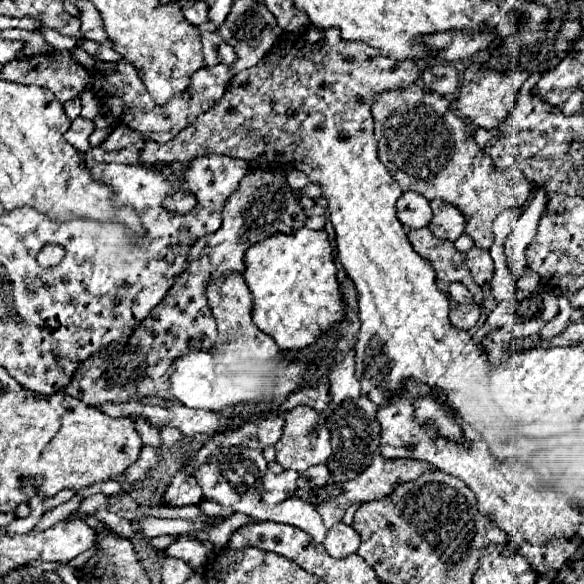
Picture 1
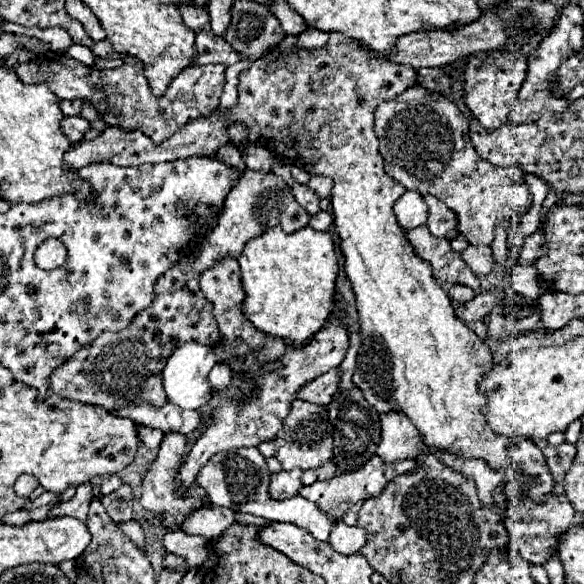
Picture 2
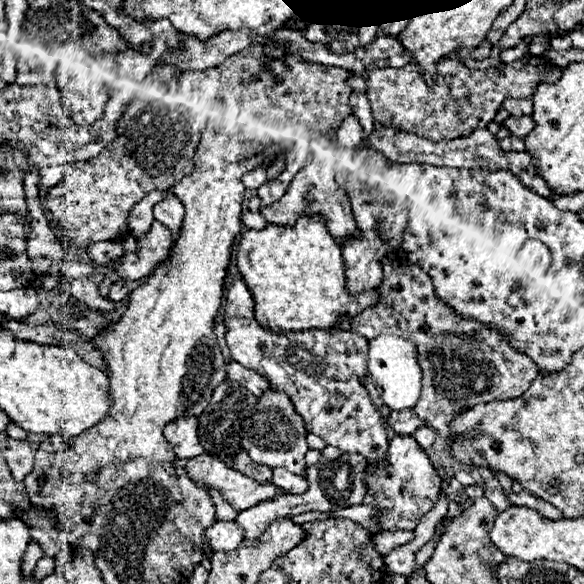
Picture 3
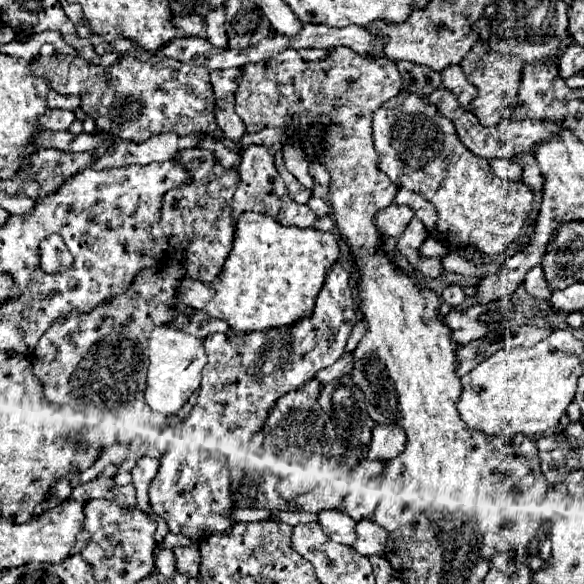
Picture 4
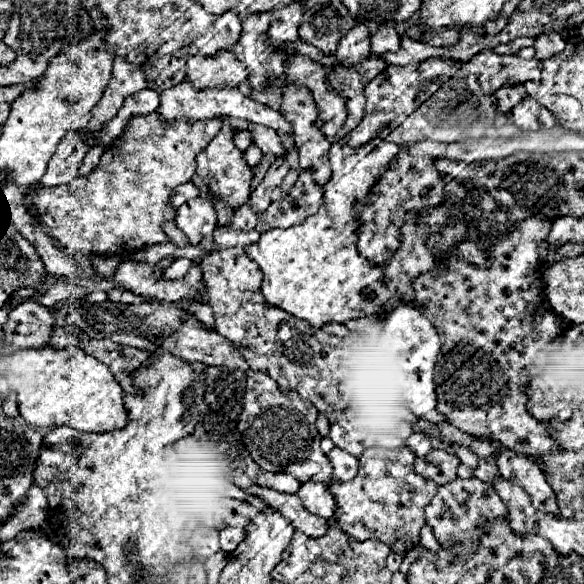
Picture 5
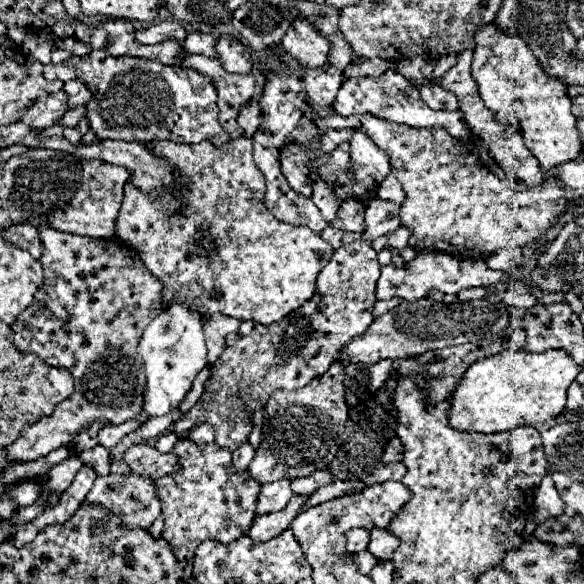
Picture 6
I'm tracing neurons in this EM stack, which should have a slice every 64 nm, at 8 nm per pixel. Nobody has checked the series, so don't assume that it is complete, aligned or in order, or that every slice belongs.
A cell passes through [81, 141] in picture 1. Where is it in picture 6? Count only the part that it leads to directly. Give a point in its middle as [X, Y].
[45, 113]

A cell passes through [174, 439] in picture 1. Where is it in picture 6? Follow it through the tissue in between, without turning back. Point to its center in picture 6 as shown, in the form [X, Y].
[207, 500]

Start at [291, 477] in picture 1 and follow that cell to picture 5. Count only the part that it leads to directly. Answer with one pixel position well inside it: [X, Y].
[281, 483]

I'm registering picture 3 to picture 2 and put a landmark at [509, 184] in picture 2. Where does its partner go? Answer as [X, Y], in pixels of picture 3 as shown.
[69, 182]

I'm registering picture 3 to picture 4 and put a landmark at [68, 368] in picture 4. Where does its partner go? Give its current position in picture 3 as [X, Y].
[504, 367]

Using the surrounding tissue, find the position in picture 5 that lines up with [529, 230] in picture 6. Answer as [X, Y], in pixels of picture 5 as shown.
[54, 230]

